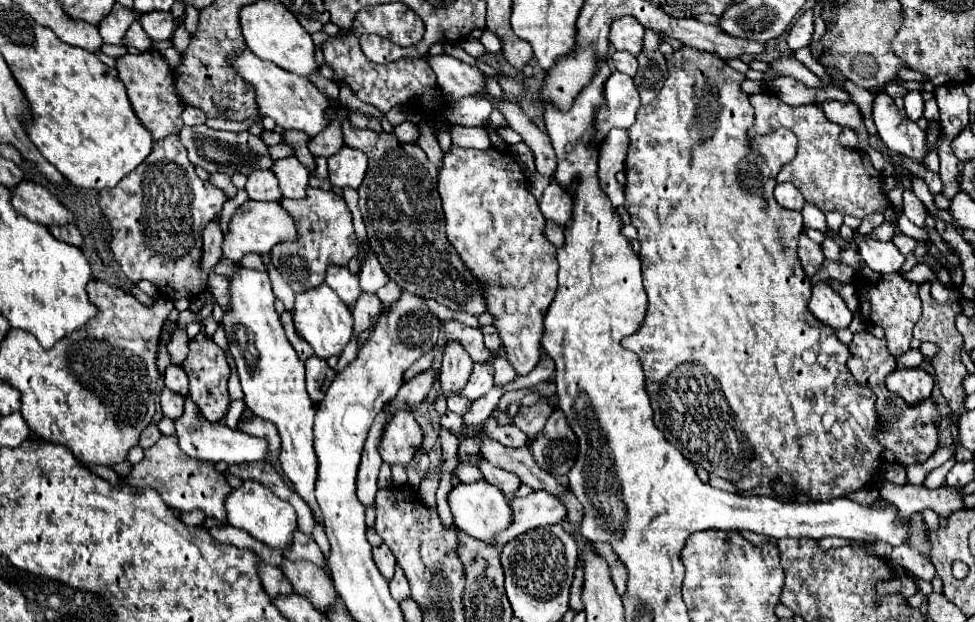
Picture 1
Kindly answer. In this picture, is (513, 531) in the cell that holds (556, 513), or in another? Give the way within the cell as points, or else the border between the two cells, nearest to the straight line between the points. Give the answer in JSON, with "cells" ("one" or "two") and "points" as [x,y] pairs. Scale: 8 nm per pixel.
{"cells":"one","points":[[535,518]]}

